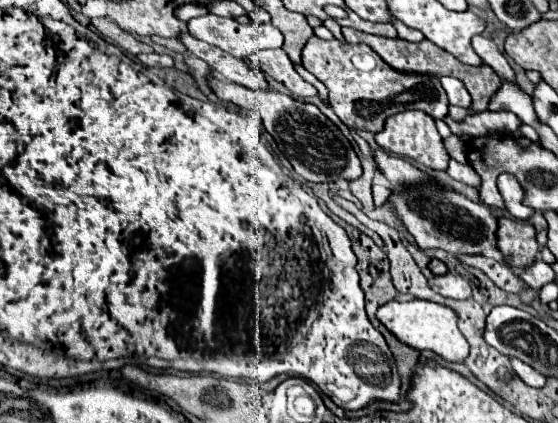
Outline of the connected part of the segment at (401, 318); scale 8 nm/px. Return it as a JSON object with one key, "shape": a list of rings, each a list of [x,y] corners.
{"shape":[[[408,300],[408,302],[388,302],[378,308],[376,318],[404,344],[414,346],[418,350],[432,350],[434,354],[450,360],[464,362],[470,346],[458,328],[458,314],[444,304],[436,304],[430,300]]]}

